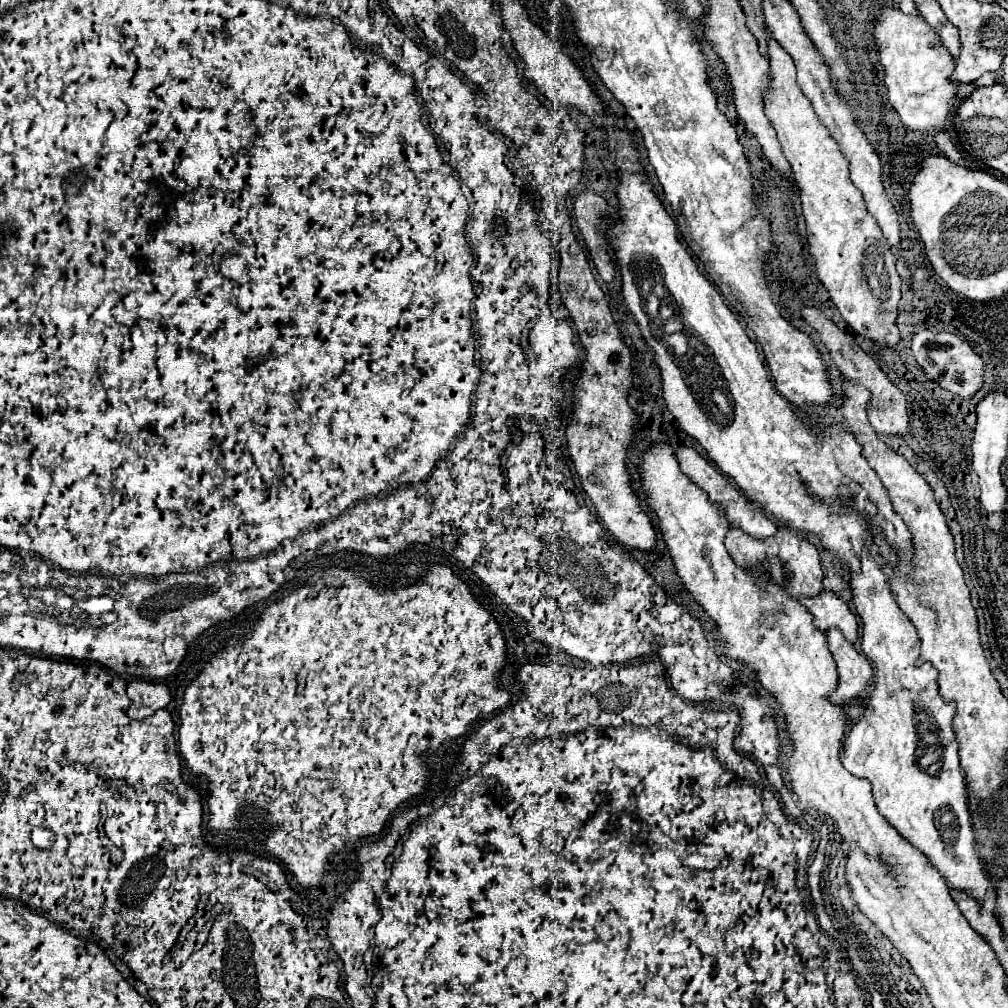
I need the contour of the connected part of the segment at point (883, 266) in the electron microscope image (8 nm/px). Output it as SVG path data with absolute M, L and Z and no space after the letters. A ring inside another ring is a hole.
M766 32L766 38L770 84L762 94L764 114L776 130L782 154L790 162L794 180L800 188L806 236L810 254L816 260L818 278L846 324L856 334L874 340L884 348L894 348L900 340L896 316L902 284L896 272L896 258L888 250L890 246L886 244L880 226L876 226L876 220L868 214L860 190L850 180L848 160L842 156L836 140L798 88L794 60L782 50L770 32Z

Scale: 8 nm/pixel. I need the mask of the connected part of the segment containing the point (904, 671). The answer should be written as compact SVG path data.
M868 548L862 550L860 572L848 572L852 602L856 614L862 620L860 648L870 660L874 670L874 690L864 704L864 714L852 724L842 752L842 764L854 776L862 776L872 784L874 802L880 814L896 826L896 830L912 842L920 852L932 860L932 864L944 874L946 882L970 892L980 904L984 900L988 878L982 872L982 864L974 850L974 832L970 828L970 814L966 806L966 782L958 762L958 742L952 730L954 702L944 704L936 690L936 668L930 662L920 660L920 638L916 626L900 610L886 584L886 574L878 566Z

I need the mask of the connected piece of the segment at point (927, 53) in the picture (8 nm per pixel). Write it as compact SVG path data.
M882 8L876 16L876 24L872 28L878 62L884 70L884 86L888 92L888 102L900 114L902 124L932 134L934 128L944 128L946 122L952 120L952 112L960 104L956 100L956 86L948 82L952 74L952 56L948 50L940 50L936 44L936 32L922 16L902 14L894 8Z

